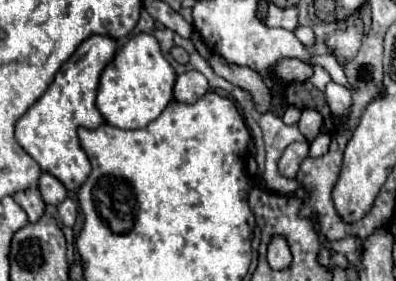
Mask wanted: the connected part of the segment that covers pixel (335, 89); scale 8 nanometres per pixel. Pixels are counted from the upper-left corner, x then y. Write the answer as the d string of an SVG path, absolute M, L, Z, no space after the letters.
M329 82L325 88L325 98L327 98L327 104L335 116L343 116L351 108L351 92L341 84Z

